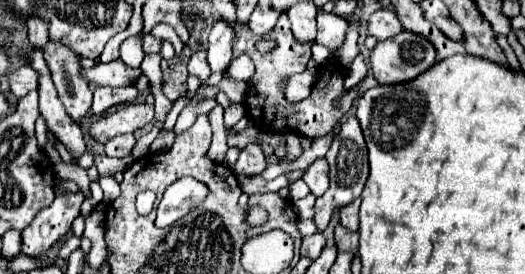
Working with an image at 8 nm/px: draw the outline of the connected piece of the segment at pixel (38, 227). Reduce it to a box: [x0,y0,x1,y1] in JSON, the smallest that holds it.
[22,194,84,256]

